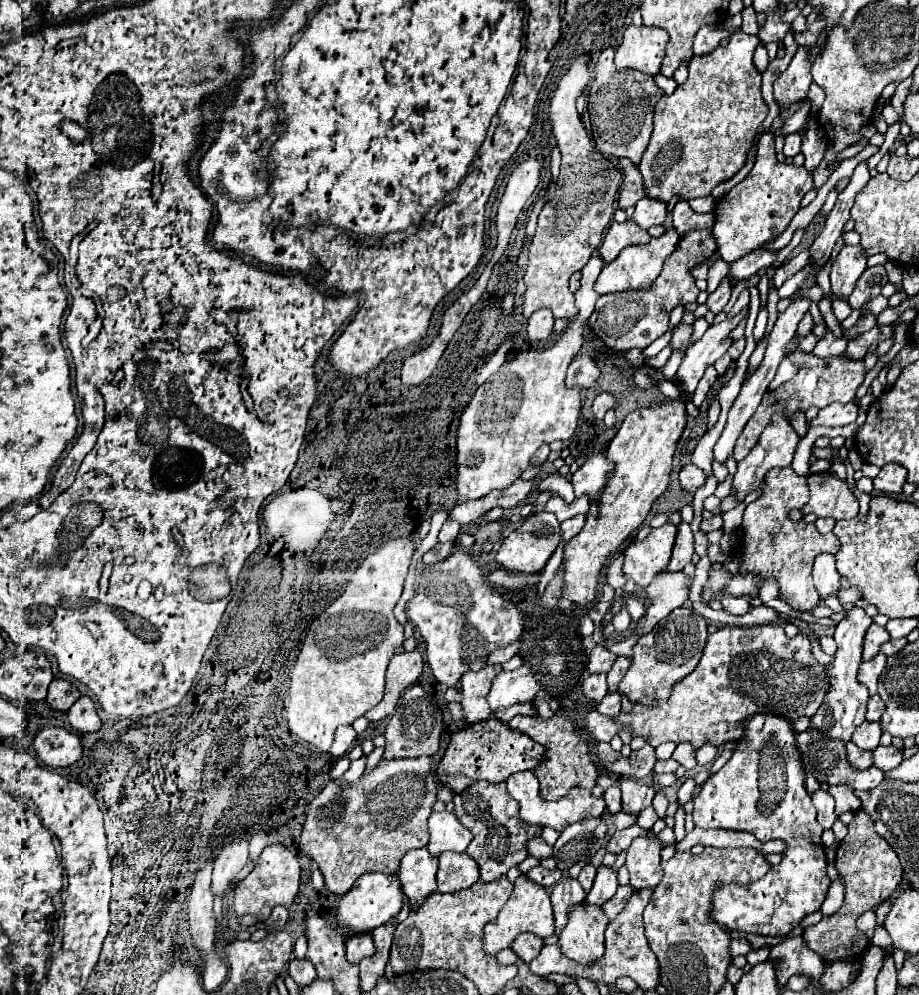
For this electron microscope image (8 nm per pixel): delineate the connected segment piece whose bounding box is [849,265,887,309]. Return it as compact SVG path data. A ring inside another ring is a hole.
M883 265L877 267L867 267L863 275L859 277L853 293L849 295L849 305L853 309L861 309L867 301L877 297L881 293L881 287L887 283L887 273Z

